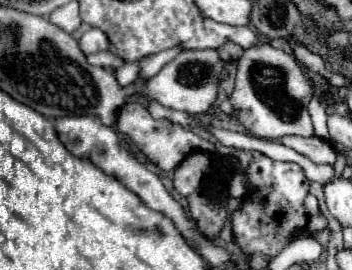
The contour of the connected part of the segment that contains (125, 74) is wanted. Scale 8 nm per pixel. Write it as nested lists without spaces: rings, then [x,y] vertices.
[[[125,62],[123,68],[119,68],[119,70],[115,72],[119,86],[129,86],[129,84],[133,84],[135,78],[137,78],[137,72],[139,72],[139,66],[137,66],[135,62]]]

